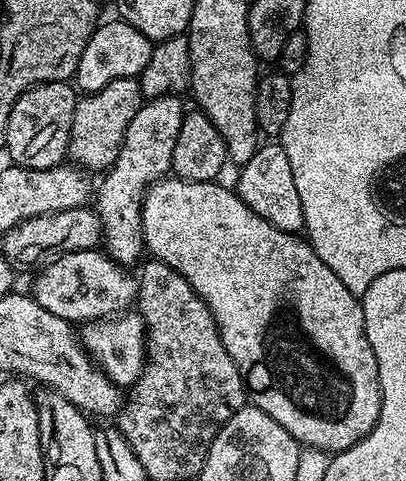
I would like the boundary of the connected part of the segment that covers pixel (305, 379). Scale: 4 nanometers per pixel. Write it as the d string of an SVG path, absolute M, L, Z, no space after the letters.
M165 176L158 182L152 183L144 194L142 202L144 245L147 253L153 259L167 266L173 266L181 276L194 288L214 316L216 326L219 328L220 338L223 340L226 352L240 367L244 376L247 397L251 405L258 407L267 416L276 420L301 447L322 450L325 452L339 452L358 444L376 426L380 415L380 381L378 380L378 360L374 360L374 348L370 348L370 340L366 340L364 327L363 301L346 284L326 268L319 256L314 252L311 242L305 240L300 234L282 232L258 216L247 204L240 199L235 189L220 186L219 181L191 182L175 176Z

